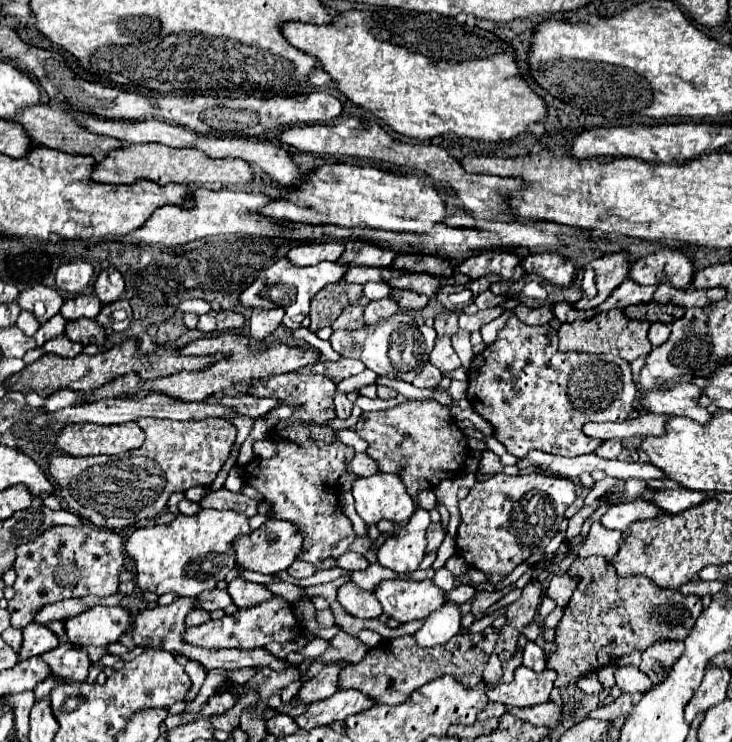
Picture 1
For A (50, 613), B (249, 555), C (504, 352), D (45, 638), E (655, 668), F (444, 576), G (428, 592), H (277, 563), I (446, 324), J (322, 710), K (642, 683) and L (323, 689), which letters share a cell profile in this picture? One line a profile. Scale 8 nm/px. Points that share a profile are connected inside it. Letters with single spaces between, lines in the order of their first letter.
A
B H
C
D
E
F
G
I
J
K
L

